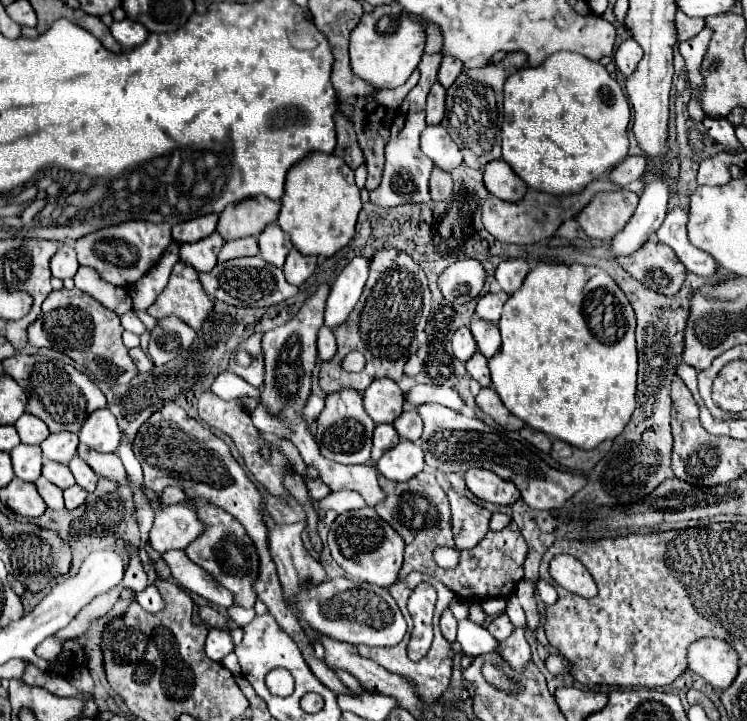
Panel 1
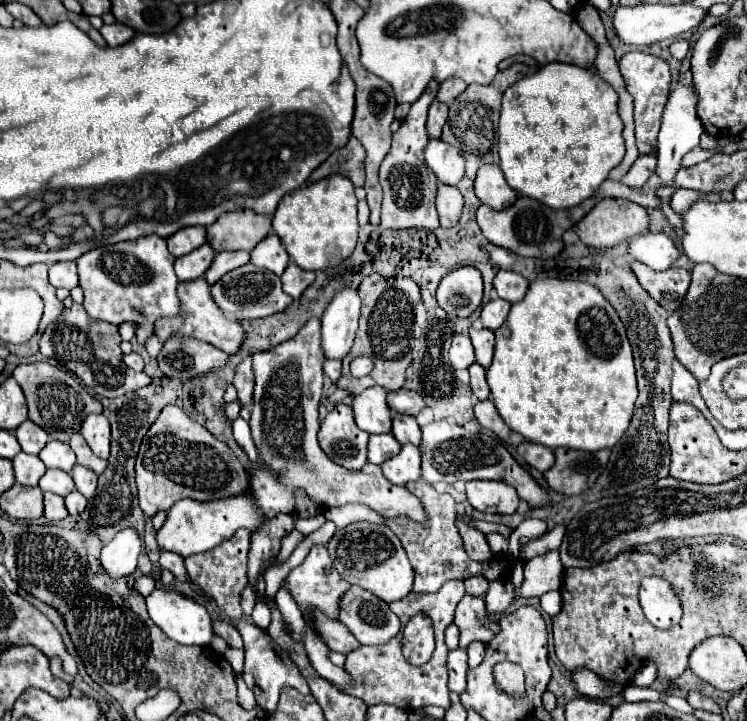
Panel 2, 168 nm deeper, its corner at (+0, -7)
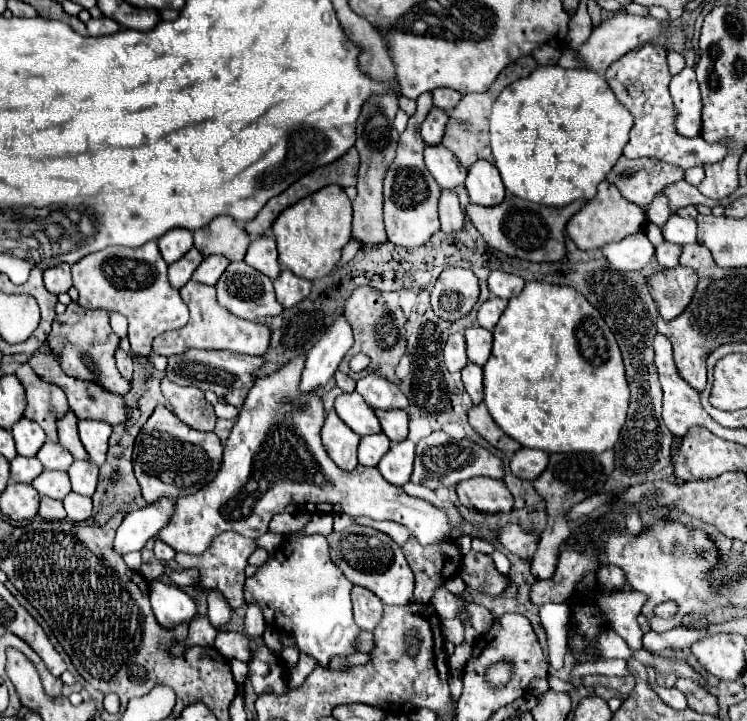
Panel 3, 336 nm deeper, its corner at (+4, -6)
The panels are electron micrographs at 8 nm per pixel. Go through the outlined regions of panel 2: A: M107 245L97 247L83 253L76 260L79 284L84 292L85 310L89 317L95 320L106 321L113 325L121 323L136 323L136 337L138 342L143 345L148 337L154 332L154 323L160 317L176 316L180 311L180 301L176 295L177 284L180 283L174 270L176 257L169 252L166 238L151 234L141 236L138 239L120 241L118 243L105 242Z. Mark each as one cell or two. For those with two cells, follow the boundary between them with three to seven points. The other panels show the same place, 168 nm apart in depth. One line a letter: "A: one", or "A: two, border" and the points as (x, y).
A: one

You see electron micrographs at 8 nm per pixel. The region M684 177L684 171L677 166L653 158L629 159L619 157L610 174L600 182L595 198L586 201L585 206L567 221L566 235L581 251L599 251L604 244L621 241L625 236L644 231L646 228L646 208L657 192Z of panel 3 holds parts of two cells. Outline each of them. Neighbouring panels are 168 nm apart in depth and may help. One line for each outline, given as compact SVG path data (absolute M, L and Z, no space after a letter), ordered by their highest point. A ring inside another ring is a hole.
M622 155L605 181L616 186L625 200L646 209L657 192L683 177L683 169L666 162L653 158L629 159Z
M604 181L600 182L595 198L586 201L585 206L567 221L566 235L579 250L591 253L591 248L599 251L604 244L621 241L625 236L644 231L647 223L646 209L625 200L616 186Z

